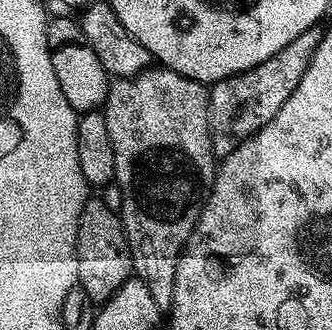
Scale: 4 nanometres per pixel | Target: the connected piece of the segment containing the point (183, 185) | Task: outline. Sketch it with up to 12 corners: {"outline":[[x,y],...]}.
{"outline":[[166,68],[101,107],[134,273],[170,311],[215,183],[206,85]]}

